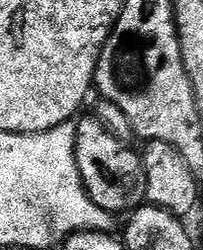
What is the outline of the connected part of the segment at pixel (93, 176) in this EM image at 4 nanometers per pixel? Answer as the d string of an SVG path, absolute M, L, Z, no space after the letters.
M83 117L76 125L76 162L92 201L117 215L145 204L148 184L141 154L123 145L98 118Z

